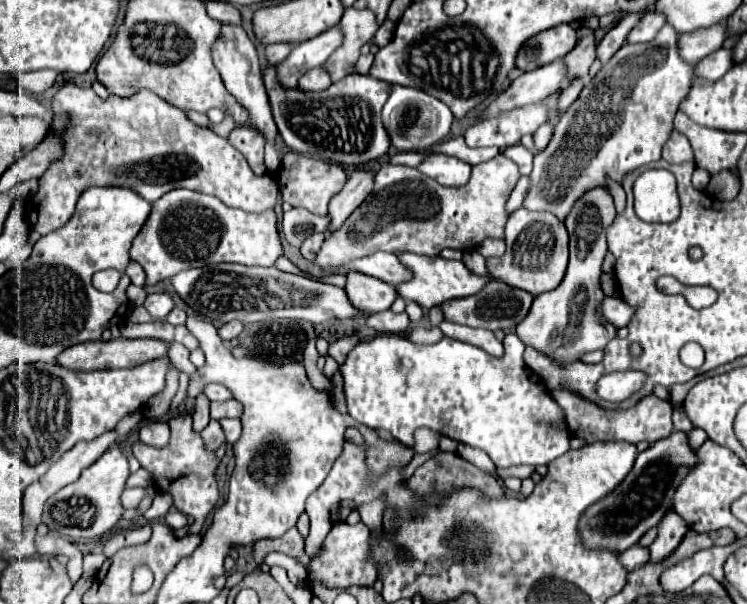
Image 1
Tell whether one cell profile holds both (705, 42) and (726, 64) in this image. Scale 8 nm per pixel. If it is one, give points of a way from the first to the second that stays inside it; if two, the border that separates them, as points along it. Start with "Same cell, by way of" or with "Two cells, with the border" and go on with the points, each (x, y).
Two cells, with the border (695, 64), (702, 60), (702, 58), (709, 56), (710, 54), (712, 54), (712, 52), (716, 52), (716, 50), (719, 50), (722, 47)

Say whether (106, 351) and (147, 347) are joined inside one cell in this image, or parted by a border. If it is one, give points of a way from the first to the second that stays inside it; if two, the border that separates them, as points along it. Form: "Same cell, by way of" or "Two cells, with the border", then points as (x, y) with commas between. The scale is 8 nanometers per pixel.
Same cell, by way of (126, 344)

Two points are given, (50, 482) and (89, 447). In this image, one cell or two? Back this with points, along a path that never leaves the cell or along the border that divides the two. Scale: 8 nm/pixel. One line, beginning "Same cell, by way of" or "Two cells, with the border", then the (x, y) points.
Same cell, by way of (76, 466)

